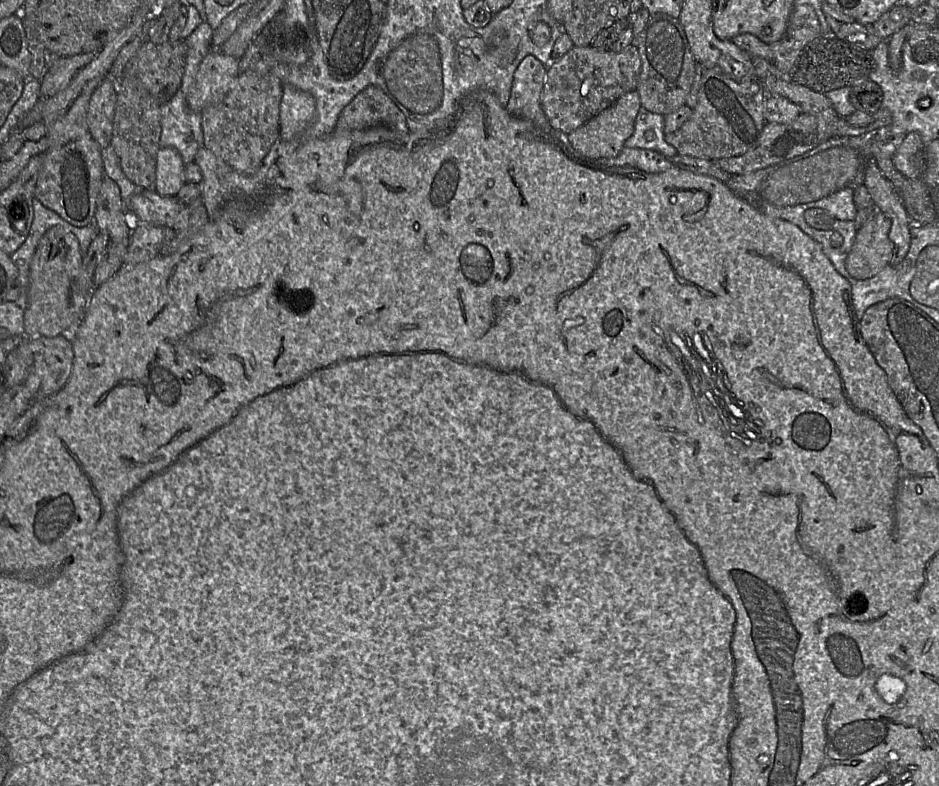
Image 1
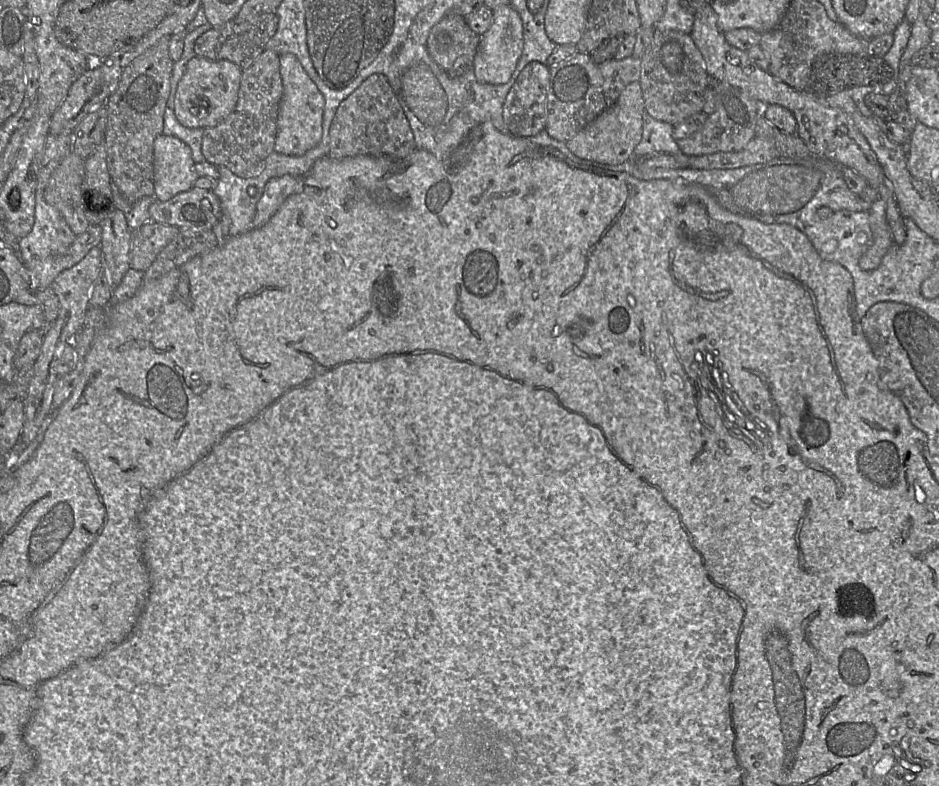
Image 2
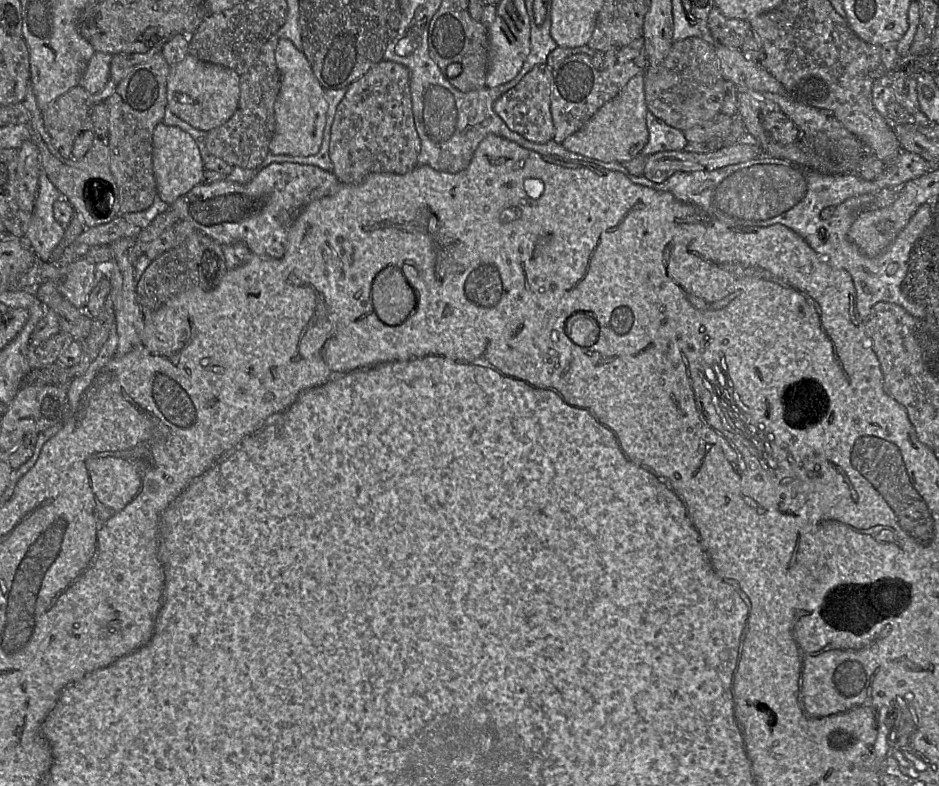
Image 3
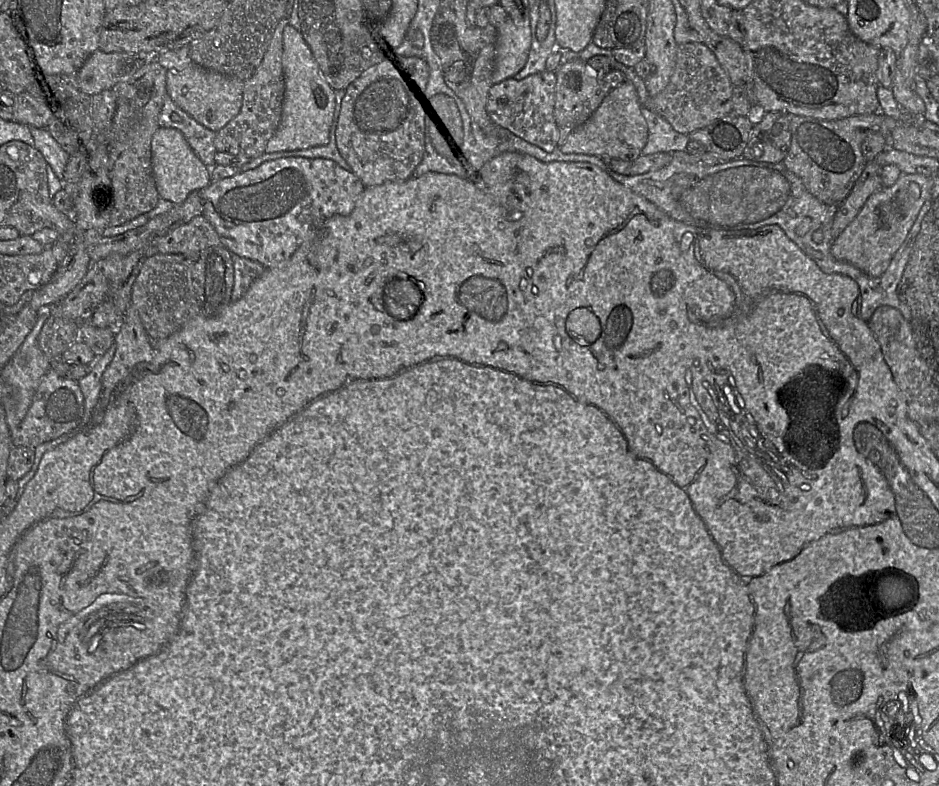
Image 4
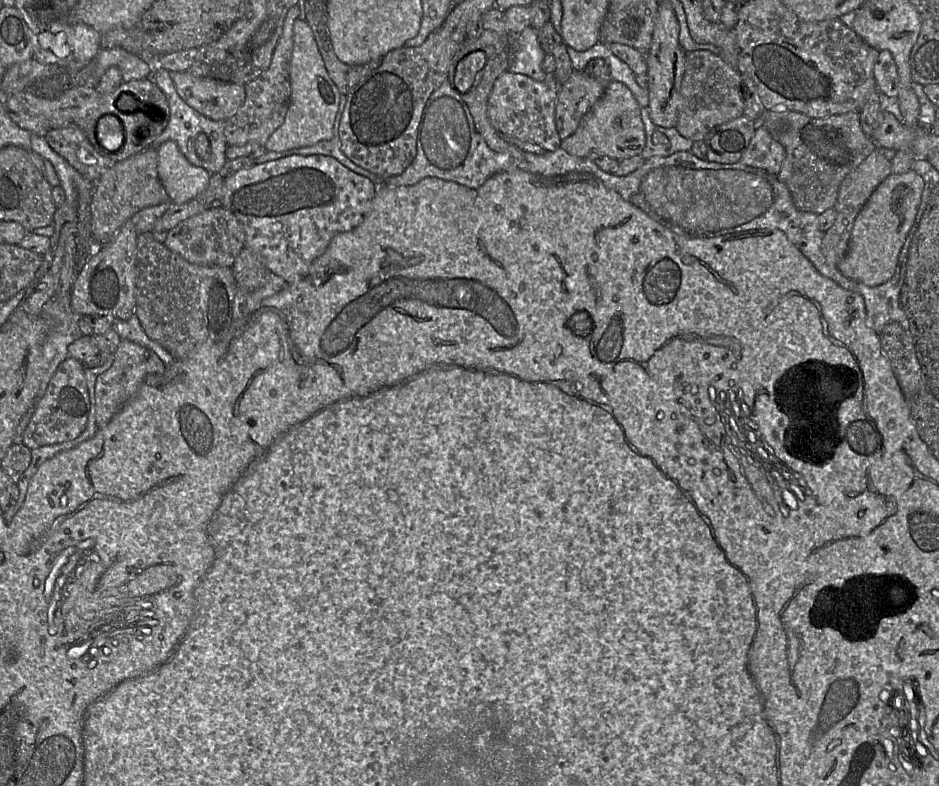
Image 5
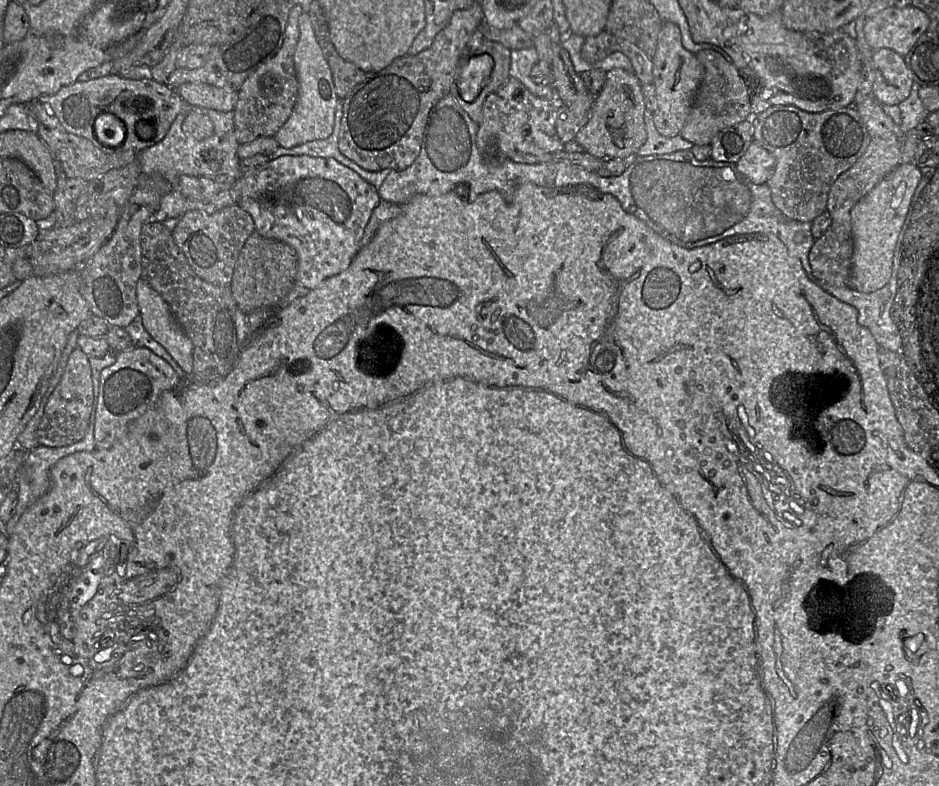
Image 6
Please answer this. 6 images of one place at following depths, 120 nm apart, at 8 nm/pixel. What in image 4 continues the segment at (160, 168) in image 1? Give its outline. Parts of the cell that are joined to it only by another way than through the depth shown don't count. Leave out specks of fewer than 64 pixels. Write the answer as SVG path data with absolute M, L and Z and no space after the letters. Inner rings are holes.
M161 128L153 134L151 163L159 197L175 205L182 204L194 190L202 190L210 182L210 168L206 167L187 143L183 134L174 128Z

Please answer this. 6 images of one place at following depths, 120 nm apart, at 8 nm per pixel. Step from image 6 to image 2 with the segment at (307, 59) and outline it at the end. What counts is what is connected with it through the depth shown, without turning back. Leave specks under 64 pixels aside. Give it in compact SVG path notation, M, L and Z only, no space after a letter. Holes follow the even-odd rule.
M282 54L279 61L283 94L278 110L274 151L289 156L301 156L314 148L322 137L325 101L294 54Z

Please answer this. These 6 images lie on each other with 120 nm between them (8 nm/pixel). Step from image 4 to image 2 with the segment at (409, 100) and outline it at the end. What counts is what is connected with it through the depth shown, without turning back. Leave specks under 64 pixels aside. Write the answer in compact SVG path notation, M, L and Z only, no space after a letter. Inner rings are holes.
M383 74L370 75L337 107L329 130L329 157L342 159L369 155L403 159L415 149L409 121Z

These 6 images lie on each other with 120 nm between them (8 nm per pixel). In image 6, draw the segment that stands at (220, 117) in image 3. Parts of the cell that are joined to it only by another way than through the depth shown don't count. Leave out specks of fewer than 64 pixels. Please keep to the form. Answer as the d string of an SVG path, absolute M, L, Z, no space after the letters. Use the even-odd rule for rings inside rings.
M183 83L175 89L192 106L217 111L233 111L238 101L237 91L204 83Z

